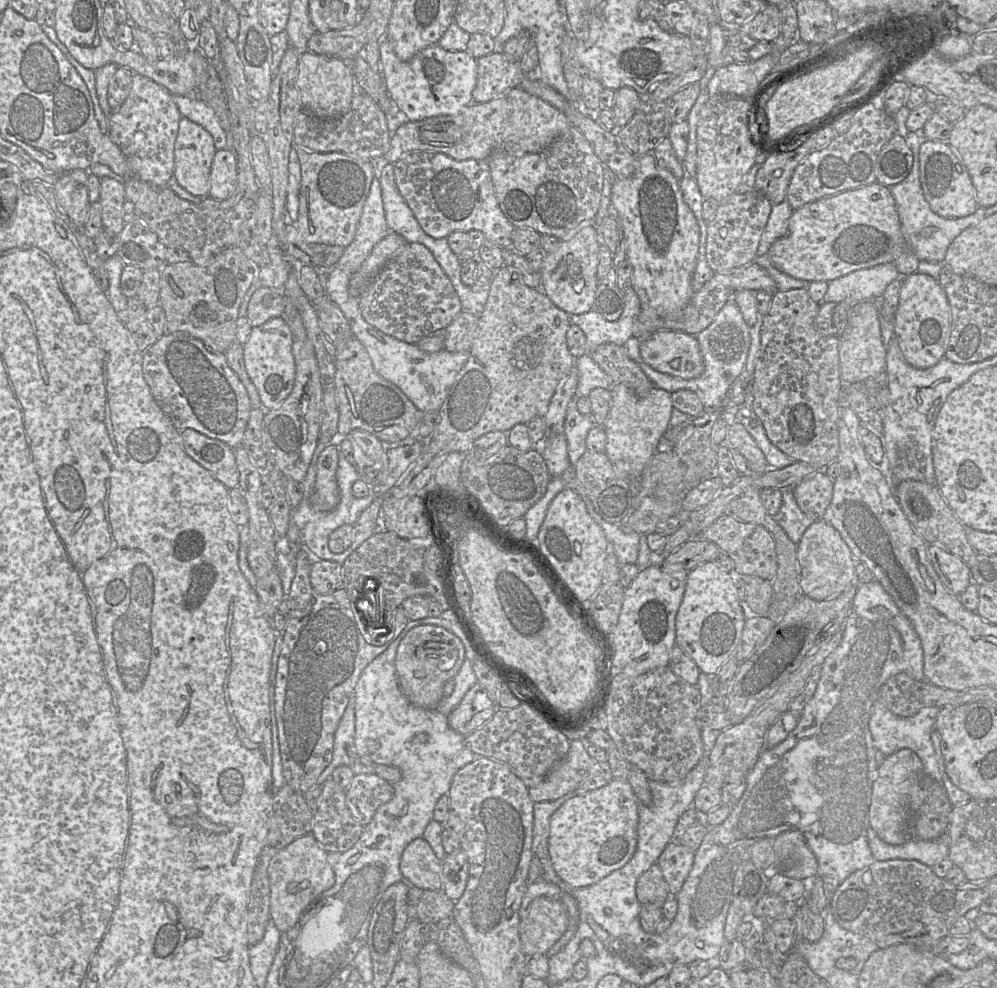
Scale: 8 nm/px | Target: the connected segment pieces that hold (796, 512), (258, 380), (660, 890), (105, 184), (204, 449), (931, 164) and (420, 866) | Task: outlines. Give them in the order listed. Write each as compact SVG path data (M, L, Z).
M792 488L781 490L783 491L782 504L773 518L783 528L791 541L798 544L804 532L813 521L799 508Z
M283 316L252 327L243 344L243 356L246 371L258 391L263 408L268 411L280 406L291 393L296 377L292 332Z
M657 863L641 874L637 881L636 894L641 905L654 903L662 906L669 898L668 884Z
M103 177L100 183L99 202L102 206L103 230L119 235L124 227L124 202L126 201L123 180Z
M191 428L180 431L180 436L188 456L208 470L227 489L238 486L239 471L234 448Z
M922 139L919 148L920 184L931 210L944 218L961 218L978 209L975 188L967 168L947 142Z
M422 837L412 840L403 850L400 859L400 871L410 886L420 889L442 889L442 860L438 859L429 843Z

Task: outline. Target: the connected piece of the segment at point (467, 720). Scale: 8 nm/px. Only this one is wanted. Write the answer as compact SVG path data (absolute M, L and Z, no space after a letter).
M476 682L448 715L448 724L457 733L467 736L489 721L497 707L484 686Z

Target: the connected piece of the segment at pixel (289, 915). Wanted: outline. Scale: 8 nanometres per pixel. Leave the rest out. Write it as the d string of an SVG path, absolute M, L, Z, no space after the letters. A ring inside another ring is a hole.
M308 833L281 849L272 858L268 867L270 916L280 932L296 926L309 904L334 885L335 874L327 861L327 855L328 852Z

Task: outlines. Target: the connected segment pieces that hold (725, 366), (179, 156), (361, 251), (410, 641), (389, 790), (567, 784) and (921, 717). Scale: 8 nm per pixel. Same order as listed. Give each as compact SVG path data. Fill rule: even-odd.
M732 298L724 304L714 320L696 335L696 338L705 368L700 376L693 379L681 379L661 373L646 364L640 355L641 339L632 336L623 347L627 356L639 365L655 387L664 389L670 394L680 389L691 390L698 395L705 409L719 409L720 403L731 385L743 374L750 346L749 327Z
M181 117L174 143L173 175L192 195L208 197L215 152L211 134L201 125Z
M375 176L365 200L354 239L344 249L342 256L334 265L326 286L327 297L335 303L343 313L347 313L351 320L353 320L353 317L357 317L356 310L359 307L359 296L353 295L350 292L350 278L361 267L376 244L385 238L390 232L392 231L390 231L385 217L380 180L378 176Z
M417 626L405 635L397 649L395 668L399 686L413 705L434 710L443 698L444 684L456 676L465 658L464 646L453 633L440 626Z
M375 773L357 774L345 790L345 800L351 815L364 827L393 794L394 786Z
M588 737L570 741L565 757L552 768L542 783L529 788L533 802L554 801L575 791L601 770L601 763L595 761L586 750L588 742Z
M877 698L871 708L869 719L869 730L874 747L877 751L881 752L884 757L890 756L904 748L912 750L923 765L924 776L934 779L936 782L941 782L941 776L931 742L931 732L934 729L939 711L940 708L938 707L924 707L913 716L899 717L890 712L883 701Z

